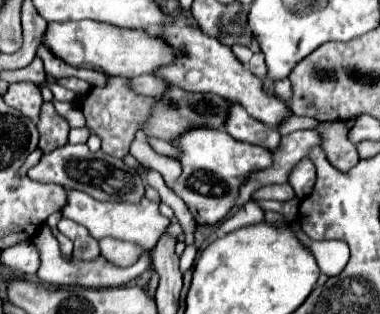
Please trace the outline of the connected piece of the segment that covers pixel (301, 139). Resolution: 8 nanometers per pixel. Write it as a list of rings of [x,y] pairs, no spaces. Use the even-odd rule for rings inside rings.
[[[299,130],[299,132],[283,136],[279,148],[273,150],[275,164],[271,168],[267,168],[267,170],[253,172],[249,176],[249,180],[245,180],[235,206],[243,206],[245,202],[249,202],[251,194],[255,190],[259,190],[261,186],[285,184],[289,180],[289,172],[297,166],[297,162],[307,158],[311,148],[321,146],[321,144],[323,144],[323,138],[315,130]]]

